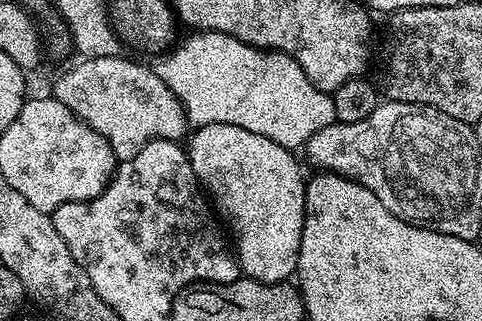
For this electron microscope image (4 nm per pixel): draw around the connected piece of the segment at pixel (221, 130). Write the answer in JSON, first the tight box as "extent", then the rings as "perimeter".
{"extent":[189,123,307,285],"perimeter":[[[225,123],[198,126],[190,134],[190,141],[189,156],[195,178],[209,194],[214,208],[220,214],[223,212],[227,216],[227,221],[235,232],[233,252],[238,260],[242,276],[270,285],[286,282],[290,278],[287,276],[292,276],[297,267],[307,190],[305,176],[303,177],[298,163],[295,162],[296,154],[292,150],[273,143],[273,139],[265,139],[265,135],[253,135],[253,131],[245,131],[241,127],[233,127]]]}

